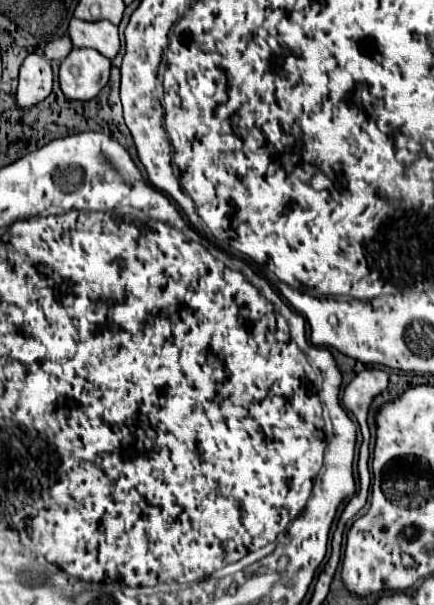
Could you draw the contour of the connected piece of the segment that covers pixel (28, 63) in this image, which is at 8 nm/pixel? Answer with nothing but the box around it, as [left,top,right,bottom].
[16,54,54,108]

